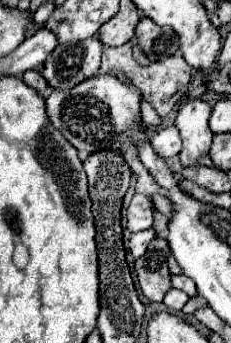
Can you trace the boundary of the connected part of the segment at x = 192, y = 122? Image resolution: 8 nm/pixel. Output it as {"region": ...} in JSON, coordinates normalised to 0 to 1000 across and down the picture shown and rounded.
{"region":[[[840,289],[779,312],[762,341],[762,370],[788,394],[788,440],[779,440],[779,475],[788,487],[857,487],[857,464],[909,446],[918,423],[918,376],[900,364],[918,312],[874,294]]]}

